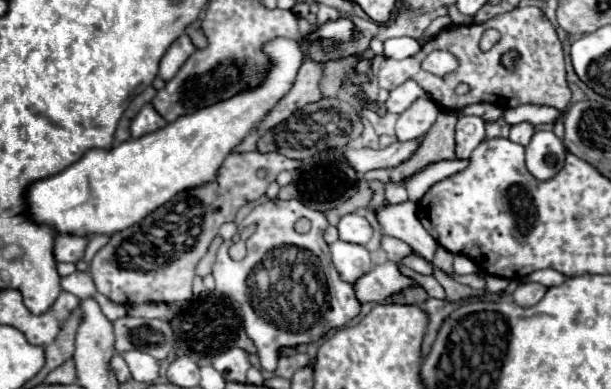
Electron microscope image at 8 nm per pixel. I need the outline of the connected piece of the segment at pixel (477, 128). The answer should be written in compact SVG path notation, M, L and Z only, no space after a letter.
M469 115L469 121L463 119L467 117L459 117L459 123L455 127L455 155L459 159L469 159L473 149L485 139L485 121L473 115Z

